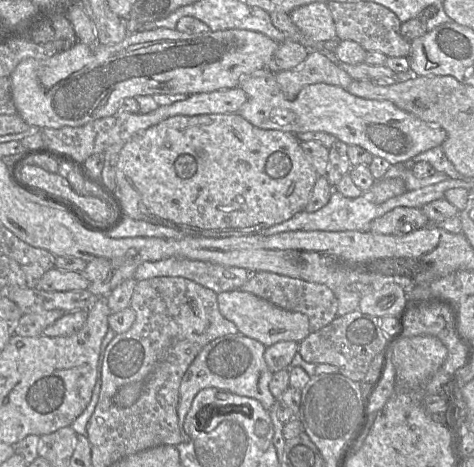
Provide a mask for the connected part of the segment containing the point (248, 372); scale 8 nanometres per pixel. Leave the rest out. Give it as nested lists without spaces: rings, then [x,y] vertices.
[[[241,334],[226,335],[208,343],[196,356],[184,374],[180,384],[180,401],[178,405],[178,426],[181,435],[184,420],[191,408],[195,396],[204,388],[216,388],[239,396],[258,400],[270,411],[276,398],[269,390],[273,374],[265,361],[266,347],[257,340]]]

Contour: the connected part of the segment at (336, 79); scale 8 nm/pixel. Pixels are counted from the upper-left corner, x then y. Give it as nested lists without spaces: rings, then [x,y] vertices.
[[[310,50],[300,65],[276,73],[275,79],[288,100],[295,99],[307,85],[325,83],[347,89],[353,81],[339,65],[333,63],[319,50]]]

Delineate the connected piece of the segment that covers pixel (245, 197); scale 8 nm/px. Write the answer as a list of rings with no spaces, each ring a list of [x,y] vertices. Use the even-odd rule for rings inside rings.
[[[238,113],[173,116],[132,136],[122,147],[116,166],[115,192],[121,200],[127,217],[175,229],[185,236],[222,238],[259,234],[263,229],[280,224],[304,210],[318,179],[314,167],[307,160],[300,141],[294,134],[279,130],[263,130],[250,124]]]

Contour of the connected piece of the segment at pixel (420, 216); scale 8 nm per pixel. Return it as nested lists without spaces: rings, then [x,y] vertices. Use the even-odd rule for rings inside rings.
[[[399,206],[374,219],[370,224],[370,232],[403,236],[430,224],[421,209]]]

